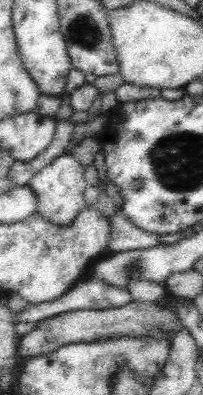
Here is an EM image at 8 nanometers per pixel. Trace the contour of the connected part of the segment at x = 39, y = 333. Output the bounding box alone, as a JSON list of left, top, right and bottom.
[17,301,181,359]

